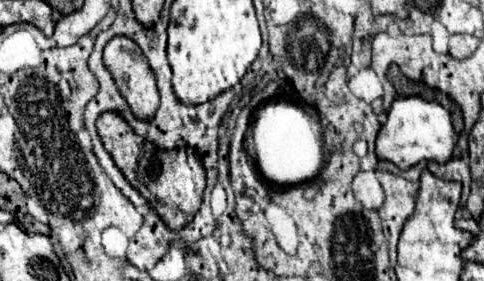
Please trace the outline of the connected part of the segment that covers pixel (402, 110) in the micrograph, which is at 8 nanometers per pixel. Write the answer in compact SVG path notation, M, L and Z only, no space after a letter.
M409 96L409 98L397 98L389 112L387 112L387 122L381 126L377 134L377 158L379 160L389 160L401 170L409 170L421 160L433 160L433 162L449 162L453 156L455 140L457 134L451 124L449 112L437 104L437 102L427 102L419 96Z

